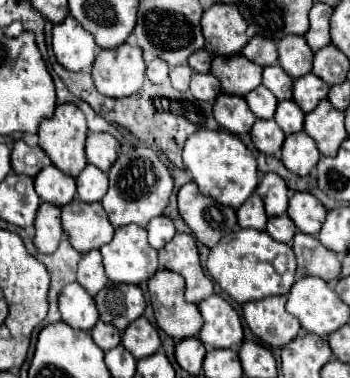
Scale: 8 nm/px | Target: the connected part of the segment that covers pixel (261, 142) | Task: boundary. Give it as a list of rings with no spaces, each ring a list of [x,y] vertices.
[[[256,119],[252,131],[250,131],[252,143],[254,147],[264,153],[264,155],[278,155],[286,135],[284,131],[276,125],[276,121],[264,121],[264,119]]]

